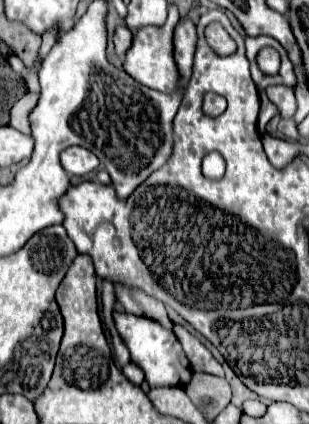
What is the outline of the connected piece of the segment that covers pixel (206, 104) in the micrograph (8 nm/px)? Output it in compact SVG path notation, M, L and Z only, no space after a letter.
M207 92L207 94L203 96L203 112L205 112L207 116L219 116L219 114L223 112L223 98L217 96L217 94Z

